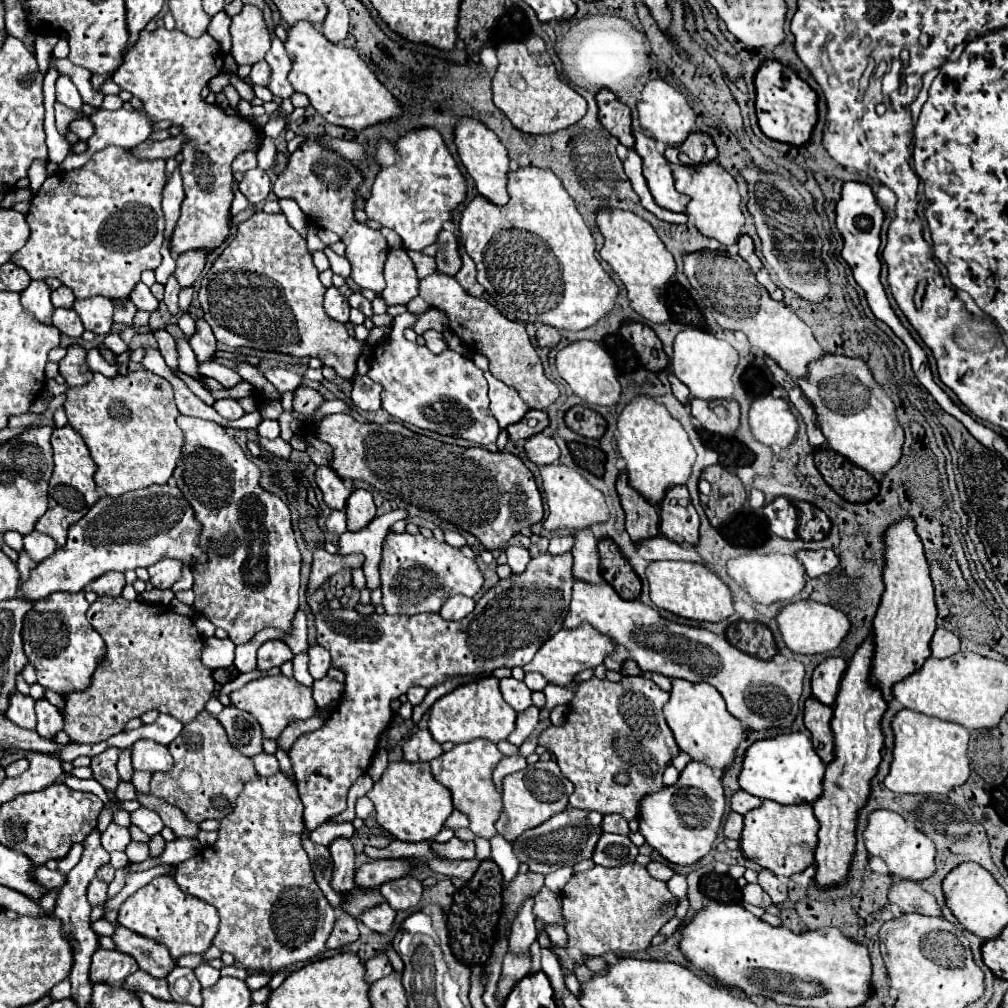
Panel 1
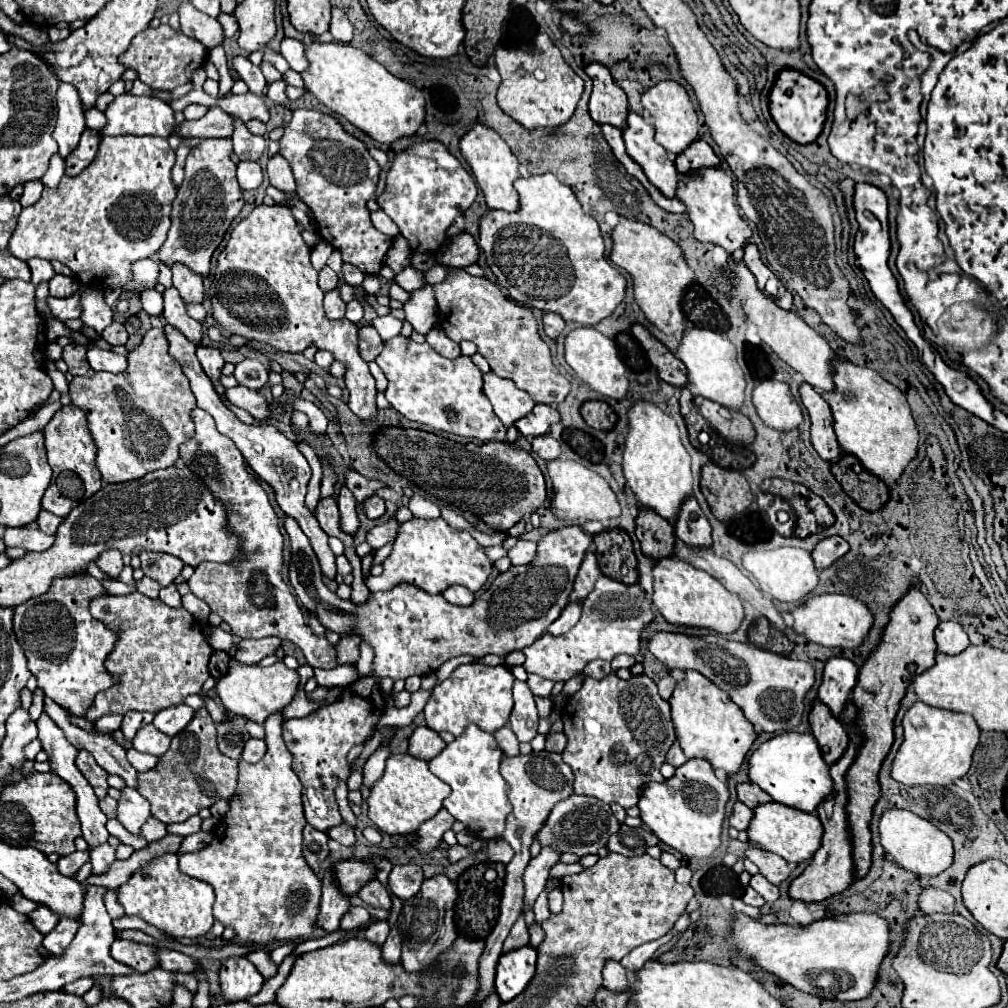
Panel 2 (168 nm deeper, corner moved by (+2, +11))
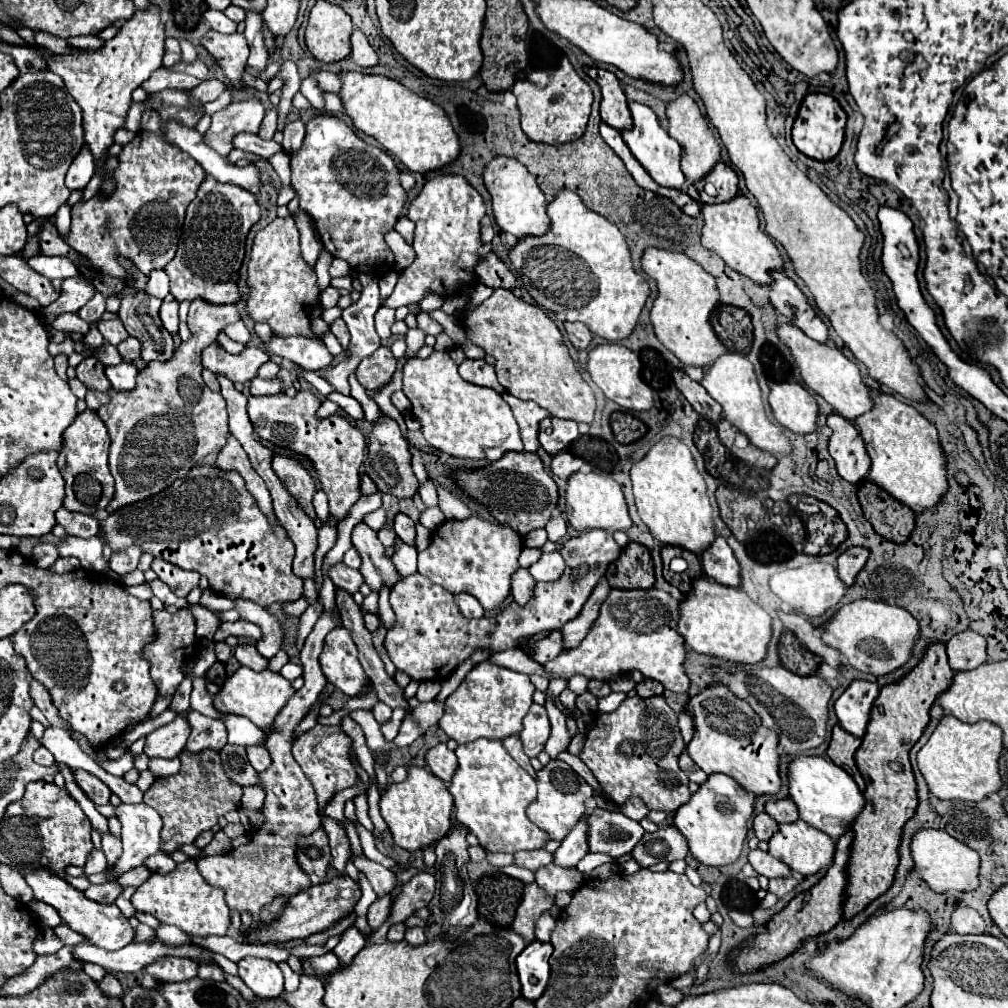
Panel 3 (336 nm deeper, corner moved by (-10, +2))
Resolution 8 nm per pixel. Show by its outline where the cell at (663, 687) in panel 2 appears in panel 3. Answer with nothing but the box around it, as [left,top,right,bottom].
[678,711,692,743]

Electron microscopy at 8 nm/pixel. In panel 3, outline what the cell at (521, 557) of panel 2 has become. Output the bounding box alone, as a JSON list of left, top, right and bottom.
[528,551,564,581]

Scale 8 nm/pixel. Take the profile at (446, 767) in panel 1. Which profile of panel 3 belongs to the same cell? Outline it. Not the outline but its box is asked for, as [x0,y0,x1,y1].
[450,739,546,853]

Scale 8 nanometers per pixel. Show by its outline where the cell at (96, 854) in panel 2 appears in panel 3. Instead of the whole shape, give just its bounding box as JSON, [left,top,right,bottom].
[102,833,122,867]

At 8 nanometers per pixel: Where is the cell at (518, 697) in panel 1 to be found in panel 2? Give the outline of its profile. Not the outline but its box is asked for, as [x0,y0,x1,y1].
[508,682,538,742]

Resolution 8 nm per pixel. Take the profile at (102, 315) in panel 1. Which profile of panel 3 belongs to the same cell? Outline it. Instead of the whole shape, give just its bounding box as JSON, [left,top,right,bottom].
[98,319,128,345]

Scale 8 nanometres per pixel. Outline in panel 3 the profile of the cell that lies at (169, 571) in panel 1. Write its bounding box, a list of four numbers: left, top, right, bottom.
[152,559,200,597]

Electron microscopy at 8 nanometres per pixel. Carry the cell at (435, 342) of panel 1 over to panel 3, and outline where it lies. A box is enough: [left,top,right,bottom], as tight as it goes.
[460,359,502,393]

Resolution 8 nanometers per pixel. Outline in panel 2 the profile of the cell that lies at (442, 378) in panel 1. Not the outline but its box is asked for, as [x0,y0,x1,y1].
[376,336,506,442]

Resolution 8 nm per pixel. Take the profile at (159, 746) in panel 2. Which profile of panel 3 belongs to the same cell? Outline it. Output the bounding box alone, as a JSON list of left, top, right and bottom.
[144,717,188,759]

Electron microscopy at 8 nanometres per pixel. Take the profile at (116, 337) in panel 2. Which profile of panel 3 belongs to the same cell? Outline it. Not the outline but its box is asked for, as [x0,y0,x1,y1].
[118,337,142,361]

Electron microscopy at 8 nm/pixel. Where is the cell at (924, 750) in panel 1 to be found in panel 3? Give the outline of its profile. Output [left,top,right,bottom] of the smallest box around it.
[916,715,1002,801]

